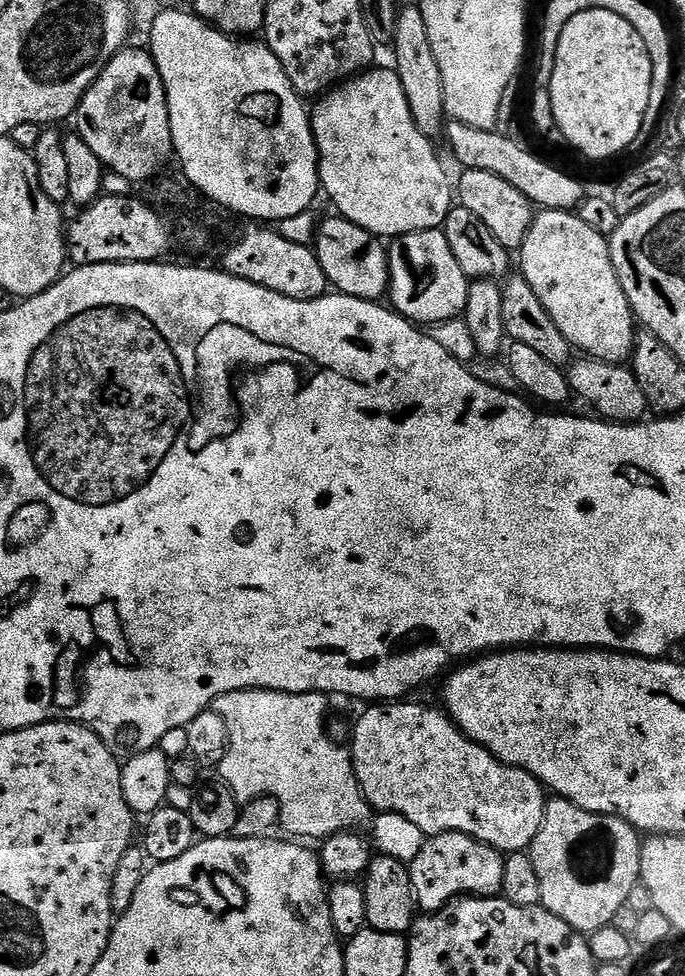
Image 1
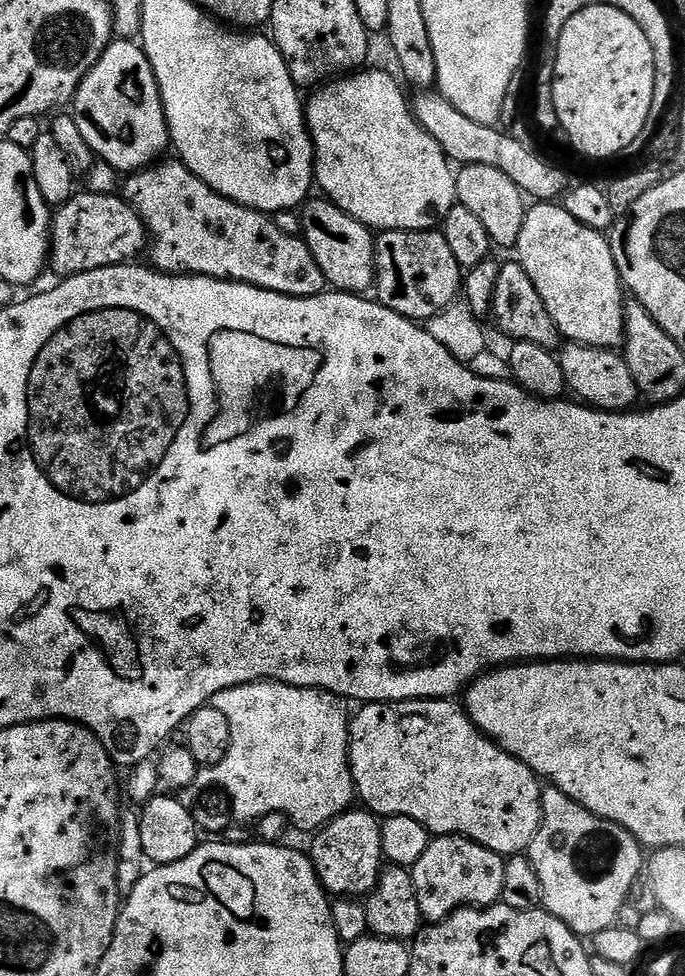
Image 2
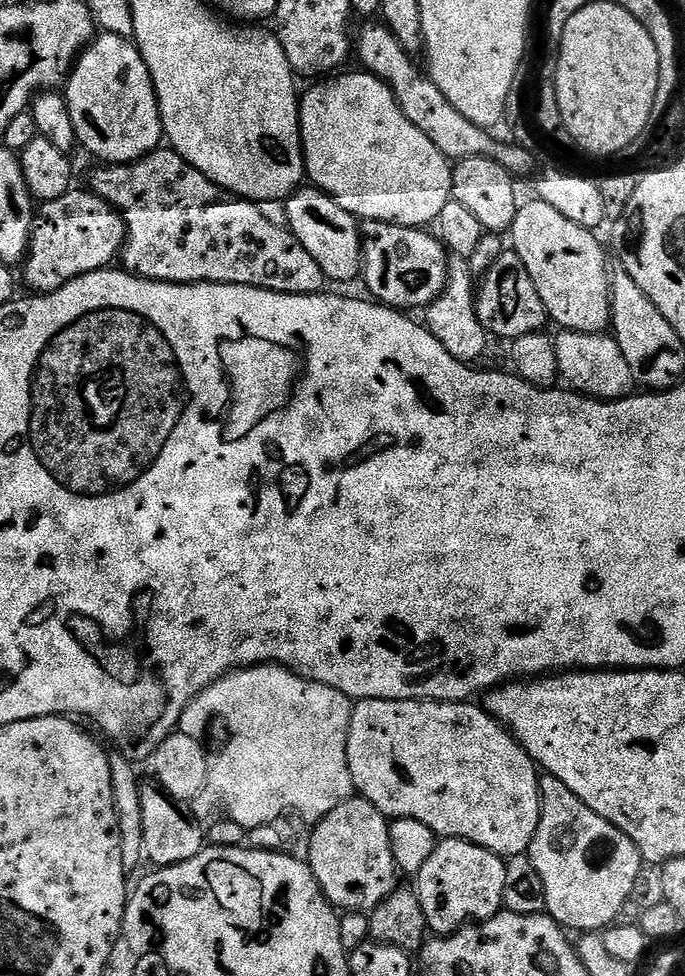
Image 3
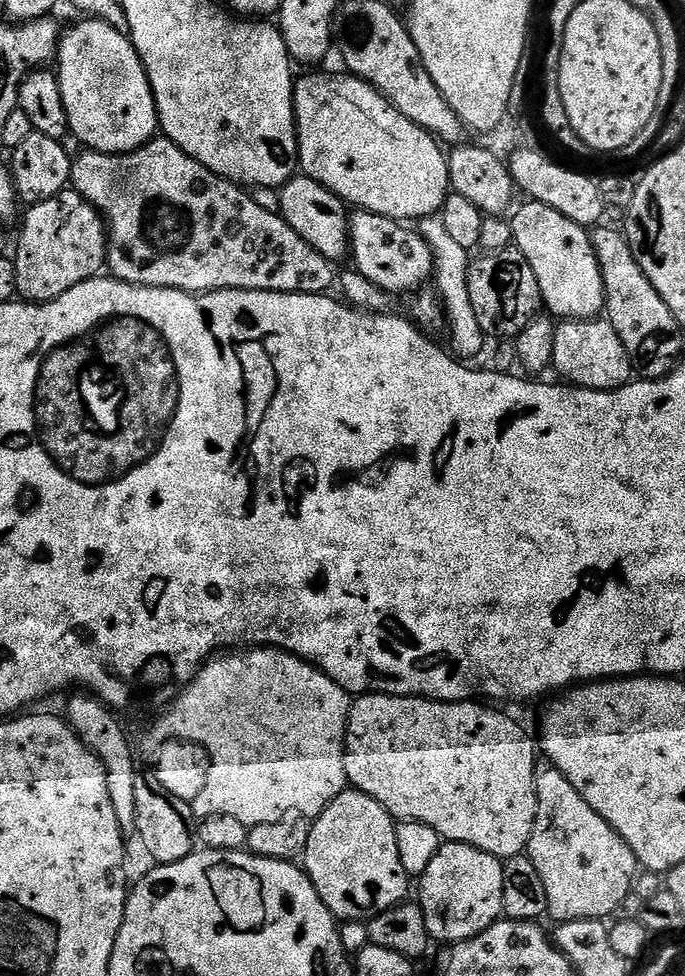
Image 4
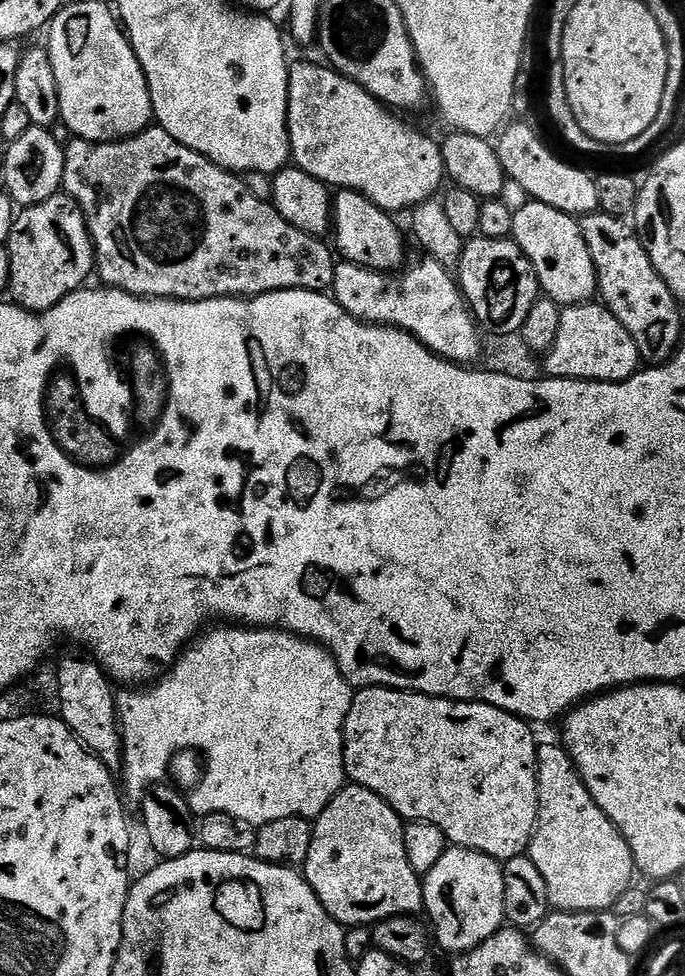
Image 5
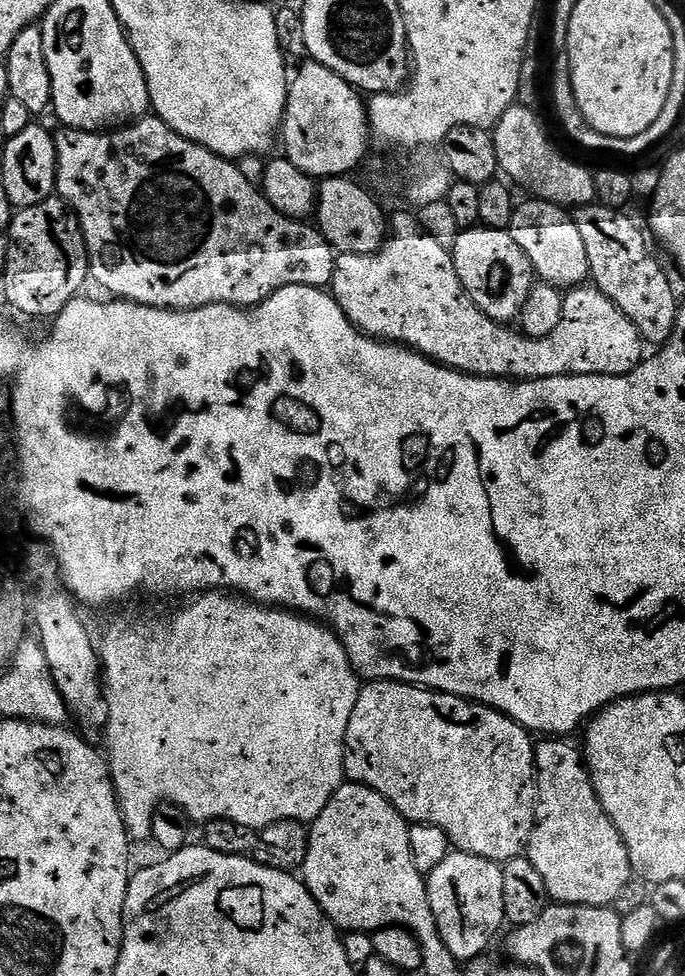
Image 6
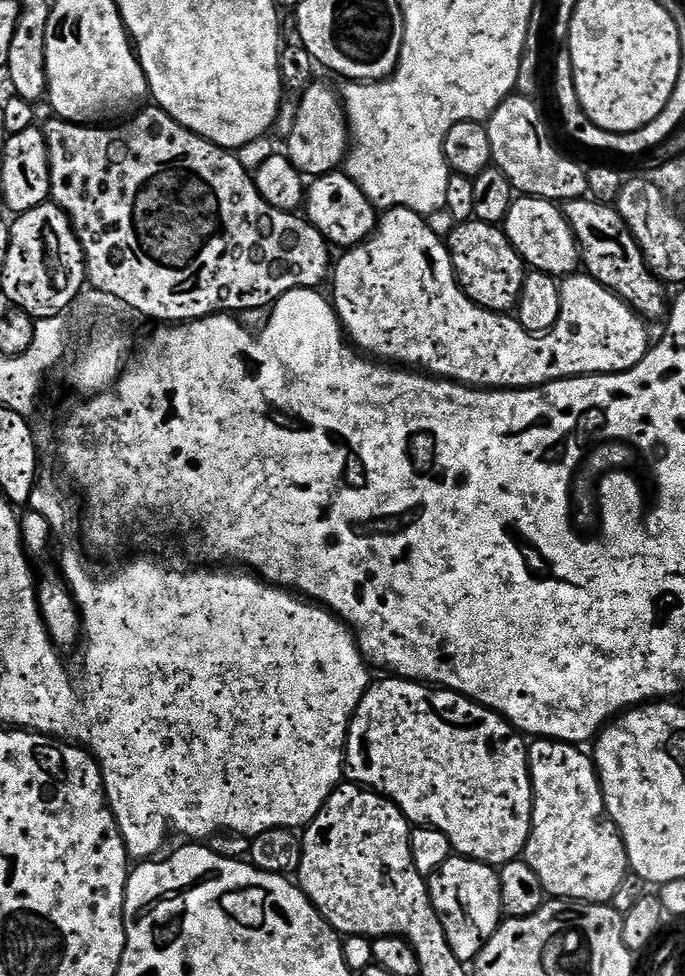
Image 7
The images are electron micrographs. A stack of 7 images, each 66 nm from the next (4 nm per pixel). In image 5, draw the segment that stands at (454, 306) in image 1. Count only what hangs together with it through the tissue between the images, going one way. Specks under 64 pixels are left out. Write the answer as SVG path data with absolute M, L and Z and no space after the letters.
M353 188L337 191L331 199L332 227L330 232L333 237L336 235L335 251L347 263L389 274L397 271L405 263L404 236L400 233L399 226L392 221L395 219L389 213L381 210L374 202L370 202L370 198L366 198L364 193L356 192Z

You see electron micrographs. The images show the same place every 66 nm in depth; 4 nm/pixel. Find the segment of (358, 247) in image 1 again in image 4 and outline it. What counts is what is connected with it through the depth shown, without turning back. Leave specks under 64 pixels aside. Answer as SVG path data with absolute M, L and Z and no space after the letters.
M297 174L279 189L280 193L280 215L318 254L326 259L339 262L343 256L347 257L350 252L350 237L348 234L348 221L350 219L349 209L344 201L338 199L328 188L322 186L317 180L311 179L303 174Z

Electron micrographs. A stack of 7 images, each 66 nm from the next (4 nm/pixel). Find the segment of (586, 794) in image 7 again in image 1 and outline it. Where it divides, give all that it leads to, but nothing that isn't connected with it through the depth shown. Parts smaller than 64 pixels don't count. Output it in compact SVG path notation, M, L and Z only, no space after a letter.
M552 798L545 803L544 821L534 838L530 855L538 882L542 885L540 904L550 914L562 918L576 932L591 934L599 928L609 927L615 921L618 910L629 903L628 900L640 879L641 833L618 816L599 816L590 810L582 810L569 800Z

